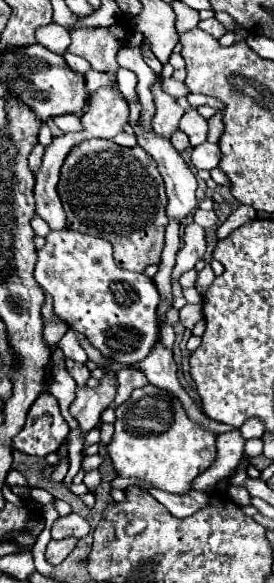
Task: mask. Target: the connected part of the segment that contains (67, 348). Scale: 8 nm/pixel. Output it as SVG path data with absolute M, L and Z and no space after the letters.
M69 330L69 332L67 332L63 338L61 338L59 346L61 346L63 354L65 354L67 358L75 360L75 362L85 364L85 362L89 360L89 358L87 358L87 354L85 354L85 350L81 348L81 344L79 344L79 340L77 340L77 334L75 334L73 330Z

